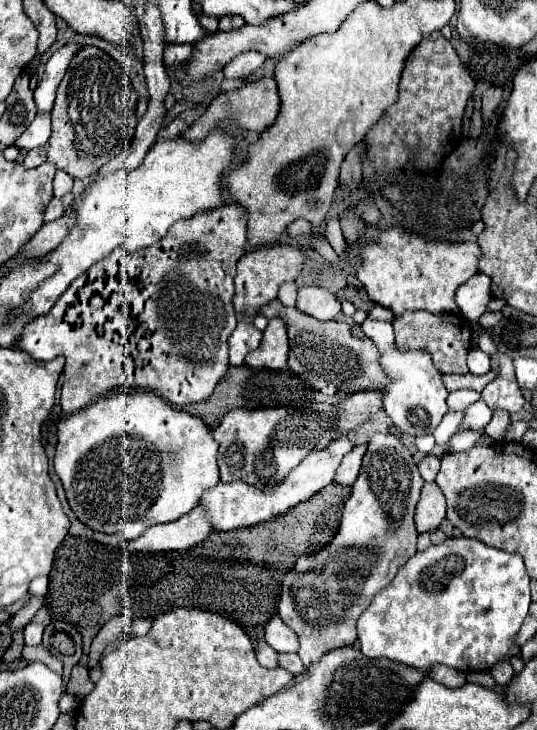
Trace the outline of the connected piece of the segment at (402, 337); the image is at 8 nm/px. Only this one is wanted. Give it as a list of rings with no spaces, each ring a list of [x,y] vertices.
[[[411,311],[393,321],[395,345],[401,351],[417,349],[433,355],[433,365],[441,373],[467,373],[467,353],[471,349],[471,323],[465,317],[455,313],[429,313],[429,311]]]

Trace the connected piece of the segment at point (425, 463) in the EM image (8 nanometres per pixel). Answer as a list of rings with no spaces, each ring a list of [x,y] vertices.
[[[427,455],[423,461],[419,461],[419,473],[425,481],[435,481],[435,475],[439,471],[439,457],[435,455]]]

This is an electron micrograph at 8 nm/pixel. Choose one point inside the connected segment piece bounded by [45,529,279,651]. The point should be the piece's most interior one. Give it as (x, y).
(89, 583)

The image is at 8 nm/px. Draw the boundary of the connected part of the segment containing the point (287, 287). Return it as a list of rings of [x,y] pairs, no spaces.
[[[285,283],[279,289],[279,297],[277,297],[283,305],[287,307],[295,307],[295,299],[297,299],[297,283]]]

